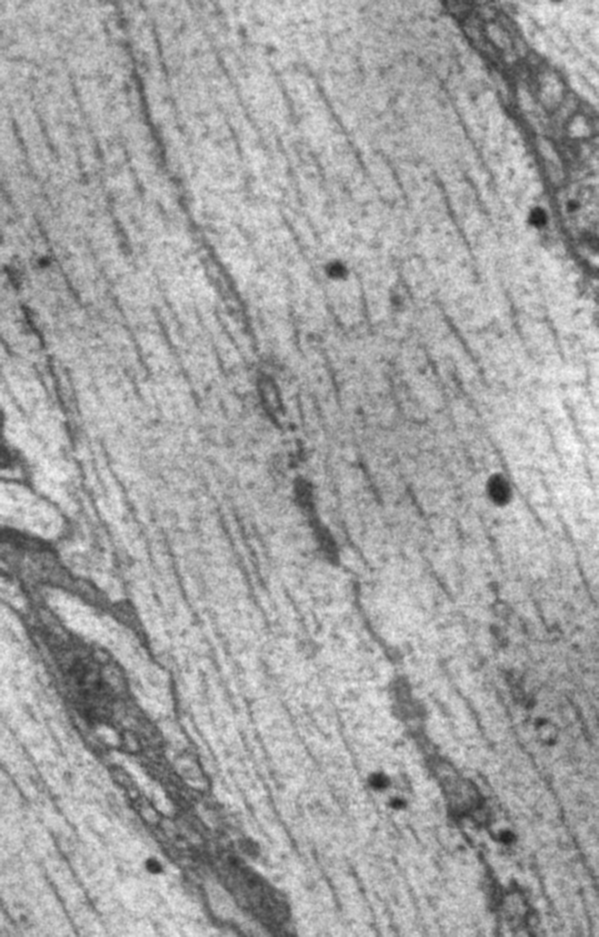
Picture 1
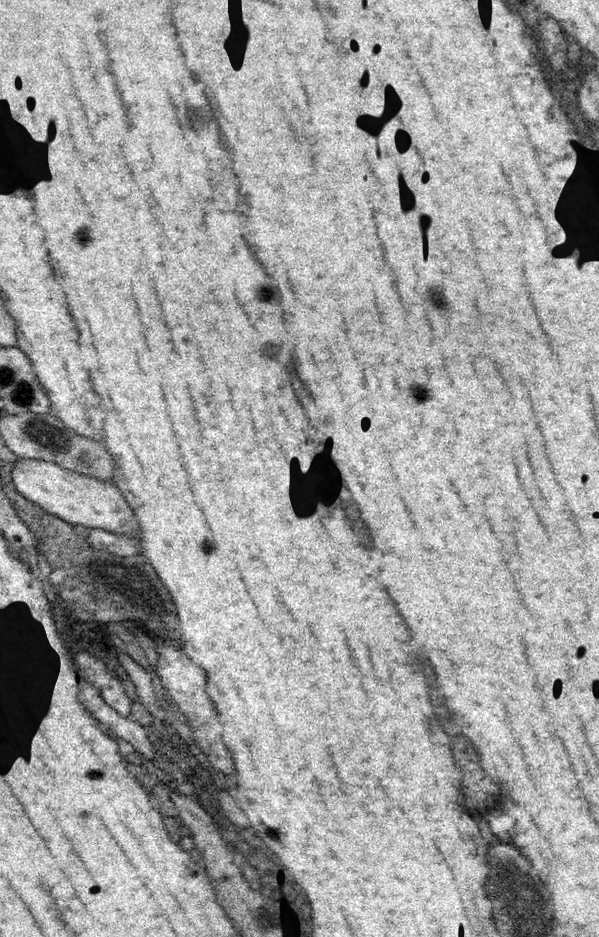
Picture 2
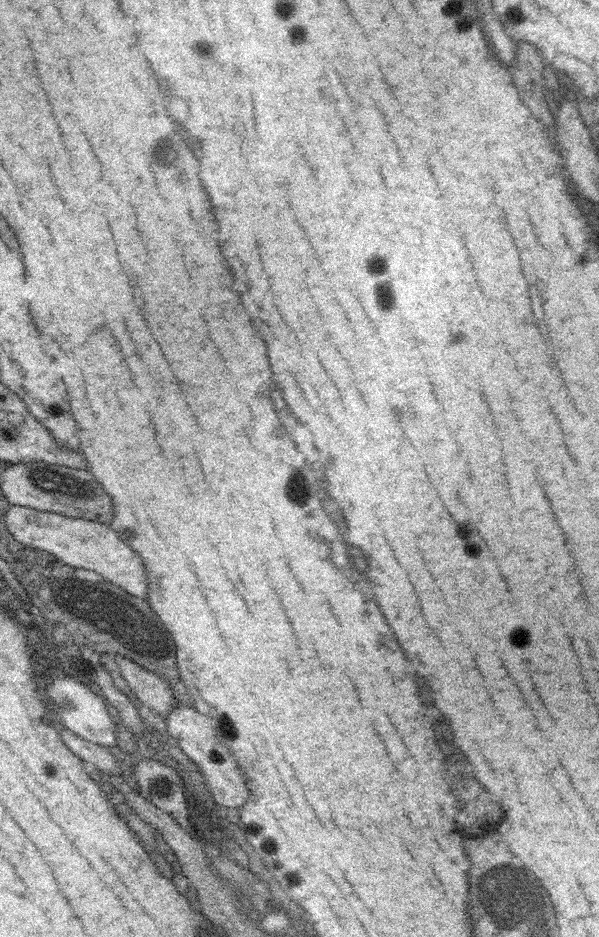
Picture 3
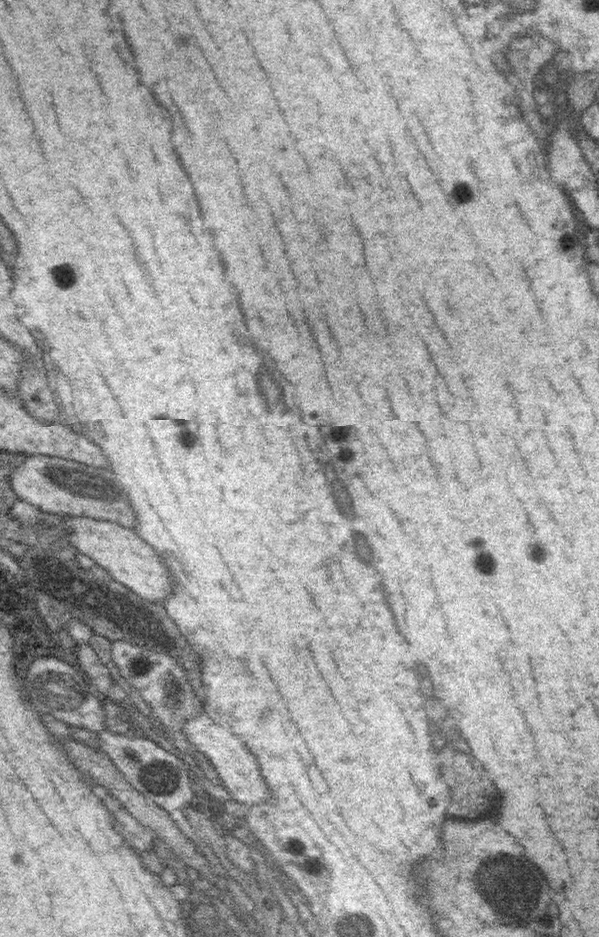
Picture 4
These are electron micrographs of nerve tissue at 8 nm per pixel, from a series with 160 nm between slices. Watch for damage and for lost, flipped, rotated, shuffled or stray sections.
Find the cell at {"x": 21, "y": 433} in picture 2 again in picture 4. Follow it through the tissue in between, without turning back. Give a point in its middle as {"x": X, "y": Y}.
{"x": 57, "y": 486}

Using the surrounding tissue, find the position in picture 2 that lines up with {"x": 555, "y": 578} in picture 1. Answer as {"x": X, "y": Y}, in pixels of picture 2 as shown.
{"x": 580, "y": 571}

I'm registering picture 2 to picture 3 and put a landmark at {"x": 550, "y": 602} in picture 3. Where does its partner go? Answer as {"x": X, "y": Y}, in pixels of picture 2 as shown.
{"x": 562, "y": 584}

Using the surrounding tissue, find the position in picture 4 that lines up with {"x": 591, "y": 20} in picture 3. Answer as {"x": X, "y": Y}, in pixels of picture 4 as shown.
{"x": 570, "y": 10}

